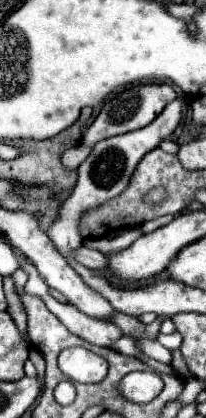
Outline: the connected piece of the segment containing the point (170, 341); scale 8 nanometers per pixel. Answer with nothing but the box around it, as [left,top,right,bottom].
[157,332,181,350]

